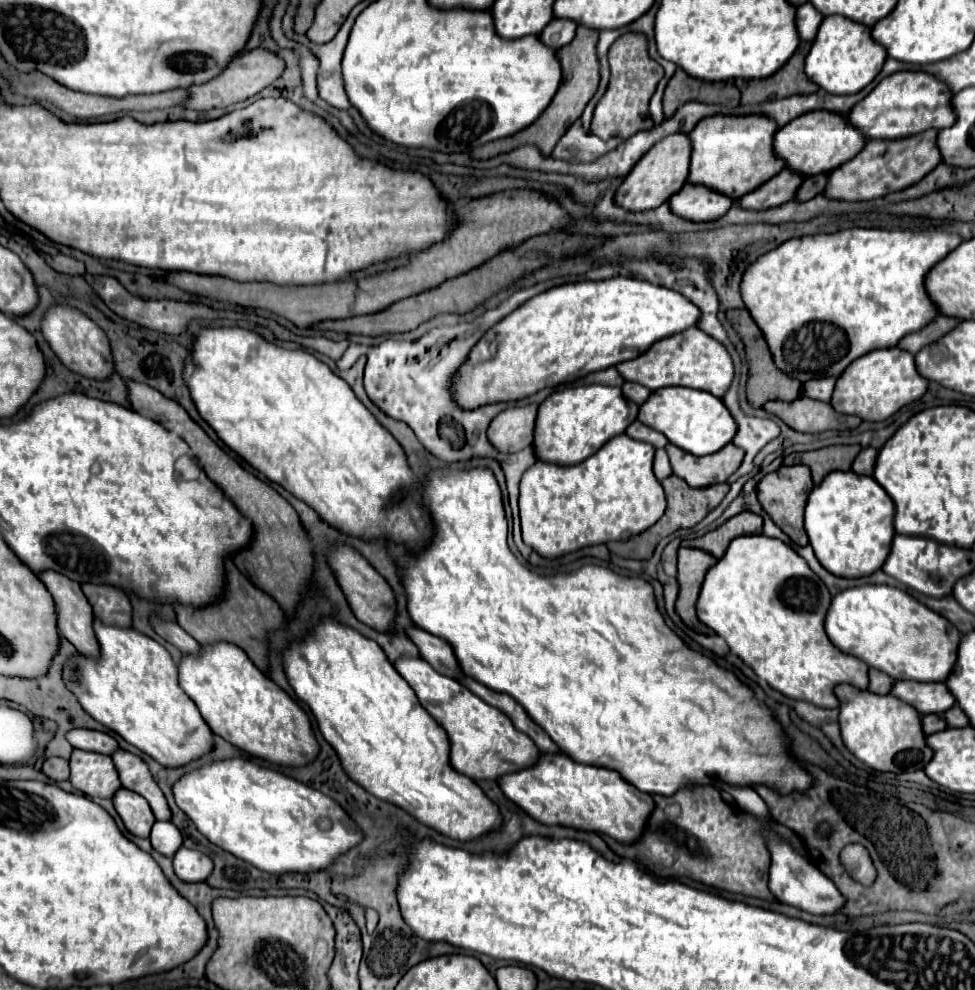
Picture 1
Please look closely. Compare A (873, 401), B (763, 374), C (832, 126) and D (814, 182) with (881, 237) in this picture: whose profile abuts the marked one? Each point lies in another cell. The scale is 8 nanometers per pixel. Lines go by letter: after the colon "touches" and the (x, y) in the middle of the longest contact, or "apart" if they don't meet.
A: touches (864, 355)
B: touches (768, 347)
C: apart
D: apart

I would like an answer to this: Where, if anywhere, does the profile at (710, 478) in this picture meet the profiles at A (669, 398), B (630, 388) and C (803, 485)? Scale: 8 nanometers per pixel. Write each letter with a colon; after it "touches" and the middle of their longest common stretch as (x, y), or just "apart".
A: touches (693, 453)
B: apart
C: apart

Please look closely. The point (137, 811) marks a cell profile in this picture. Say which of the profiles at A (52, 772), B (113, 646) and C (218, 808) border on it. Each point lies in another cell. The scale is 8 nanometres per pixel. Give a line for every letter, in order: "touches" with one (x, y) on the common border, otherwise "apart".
A: apart
B: apart
C: apart

